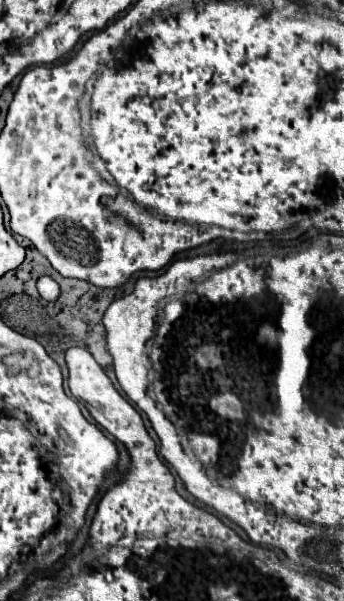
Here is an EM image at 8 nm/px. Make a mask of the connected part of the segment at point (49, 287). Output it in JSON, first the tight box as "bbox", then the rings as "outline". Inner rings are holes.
{"bbox":[38,275,60,301],"outline":[[[44,275],[44,277],[38,279],[38,293],[40,293],[42,299],[46,299],[46,301],[56,301],[58,295],[60,295],[60,287],[58,287],[58,283],[56,283],[52,277]]]}

